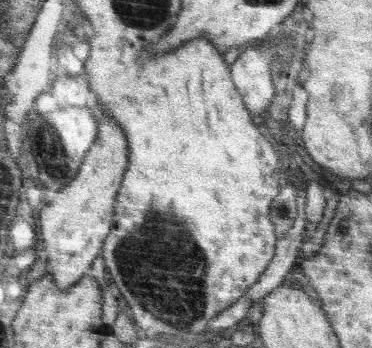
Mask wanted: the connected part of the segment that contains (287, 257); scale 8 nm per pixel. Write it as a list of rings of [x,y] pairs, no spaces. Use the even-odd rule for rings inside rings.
[[[303,193],[298,196],[297,217],[292,228],[276,241],[276,248],[272,260],[259,279],[243,294],[242,298],[248,298],[251,305],[258,302],[284,281],[284,277],[291,272],[292,266],[301,259],[301,246],[305,237],[310,232],[307,228],[305,215],[305,201]]]

